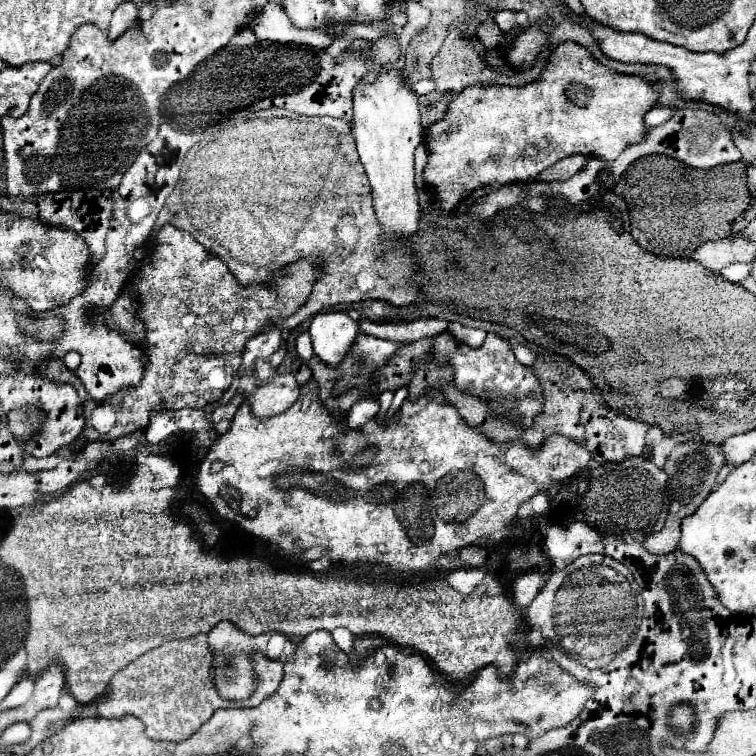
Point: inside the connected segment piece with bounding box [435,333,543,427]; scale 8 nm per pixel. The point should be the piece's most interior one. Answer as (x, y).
(491, 371)

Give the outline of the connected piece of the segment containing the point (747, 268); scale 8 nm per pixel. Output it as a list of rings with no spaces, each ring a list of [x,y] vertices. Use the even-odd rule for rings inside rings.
[[[735,263],[735,265],[729,265],[725,269],[721,269],[721,275],[729,281],[735,281],[735,283],[741,283],[743,279],[747,279],[751,275],[753,267],[751,263]]]

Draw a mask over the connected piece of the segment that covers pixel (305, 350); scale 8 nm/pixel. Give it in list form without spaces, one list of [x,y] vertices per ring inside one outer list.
[[[301,333],[301,335],[297,337],[297,345],[295,345],[295,349],[297,349],[297,353],[299,353],[303,359],[309,359],[309,357],[313,355],[313,345],[311,345],[311,337],[309,337],[309,333]]]

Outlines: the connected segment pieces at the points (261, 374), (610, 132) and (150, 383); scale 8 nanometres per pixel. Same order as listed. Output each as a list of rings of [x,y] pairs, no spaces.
[[[257,359],[255,371],[253,371],[255,379],[273,379],[275,375],[277,375],[277,367],[273,367],[269,359]]]
[[[565,41],[553,51],[545,71],[537,81],[521,89],[501,87],[495,83],[471,83],[451,101],[447,115],[425,131],[429,161],[423,175],[427,187],[441,201],[441,207],[451,211],[461,197],[469,195],[481,185],[507,185],[513,181],[535,179],[543,169],[575,153],[601,157],[607,161],[617,159],[625,147],[645,139],[645,115],[657,103],[657,93],[663,85],[665,83],[661,79],[649,81],[639,75],[623,75],[607,69],[583,45]]]
[[[171,225],[163,227],[155,239],[151,255],[145,257],[139,273],[133,275],[137,293],[143,299],[141,317],[147,323],[147,341],[143,347],[145,371],[141,381],[143,389],[135,387],[123,393],[135,395],[137,391],[137,395],[143,395],[143,401],[123,405],[133,411],[127,419],[135,425],[123,425],[121,435],[147,427],[147,413],[151,409],[201,409],[219,401],[241,365],[245,343],[259,333],[265,323],[289,317],[307,301],[311,285],[319,275],[315,263],[317,259],[291,263],[287,271],[273,275],[273,287],[257,283],[241,287],[235,283],[235,277],[225,263],[207,253],[189,233]]]

